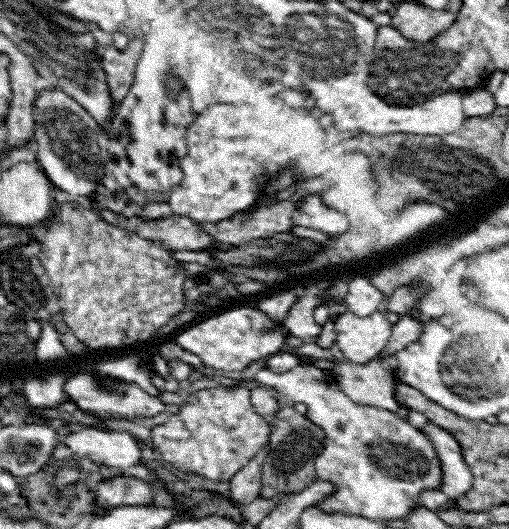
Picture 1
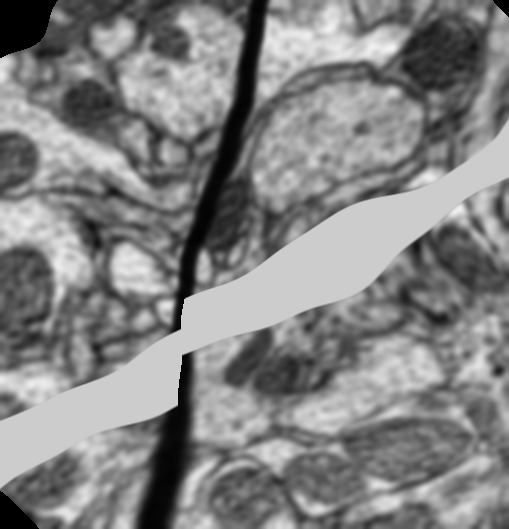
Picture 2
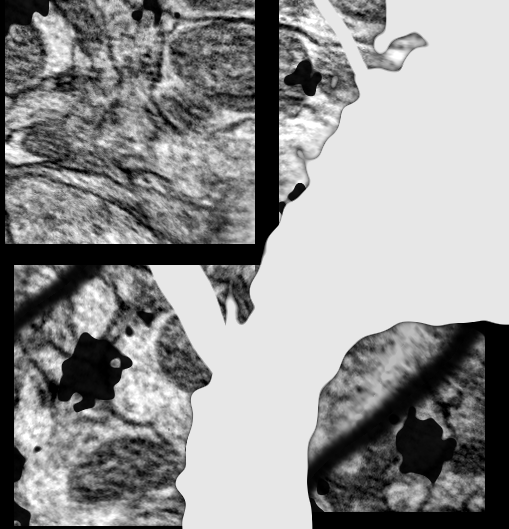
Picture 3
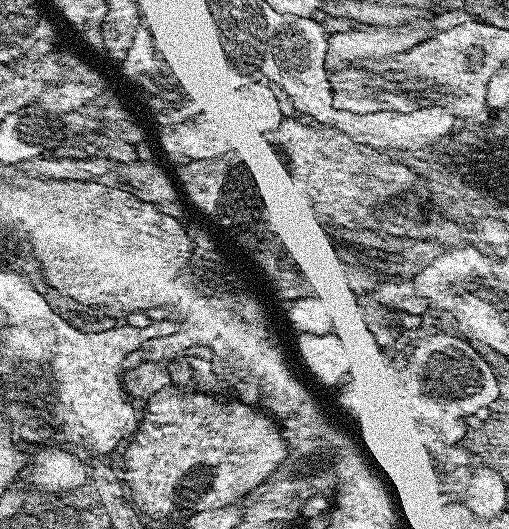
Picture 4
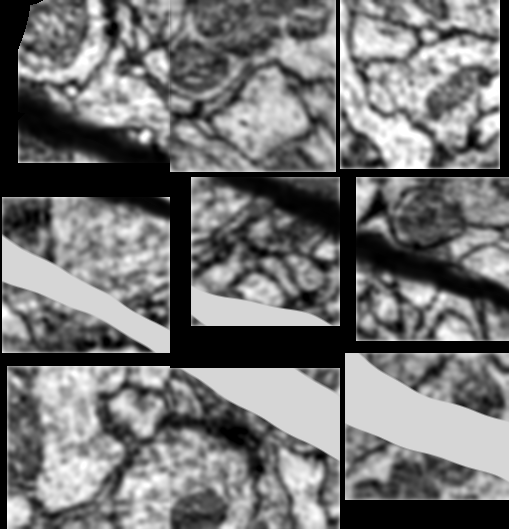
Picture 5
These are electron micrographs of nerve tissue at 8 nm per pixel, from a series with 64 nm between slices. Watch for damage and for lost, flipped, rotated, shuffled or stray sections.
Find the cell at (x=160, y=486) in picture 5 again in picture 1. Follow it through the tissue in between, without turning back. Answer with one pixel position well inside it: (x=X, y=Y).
(x=218, y=434)

